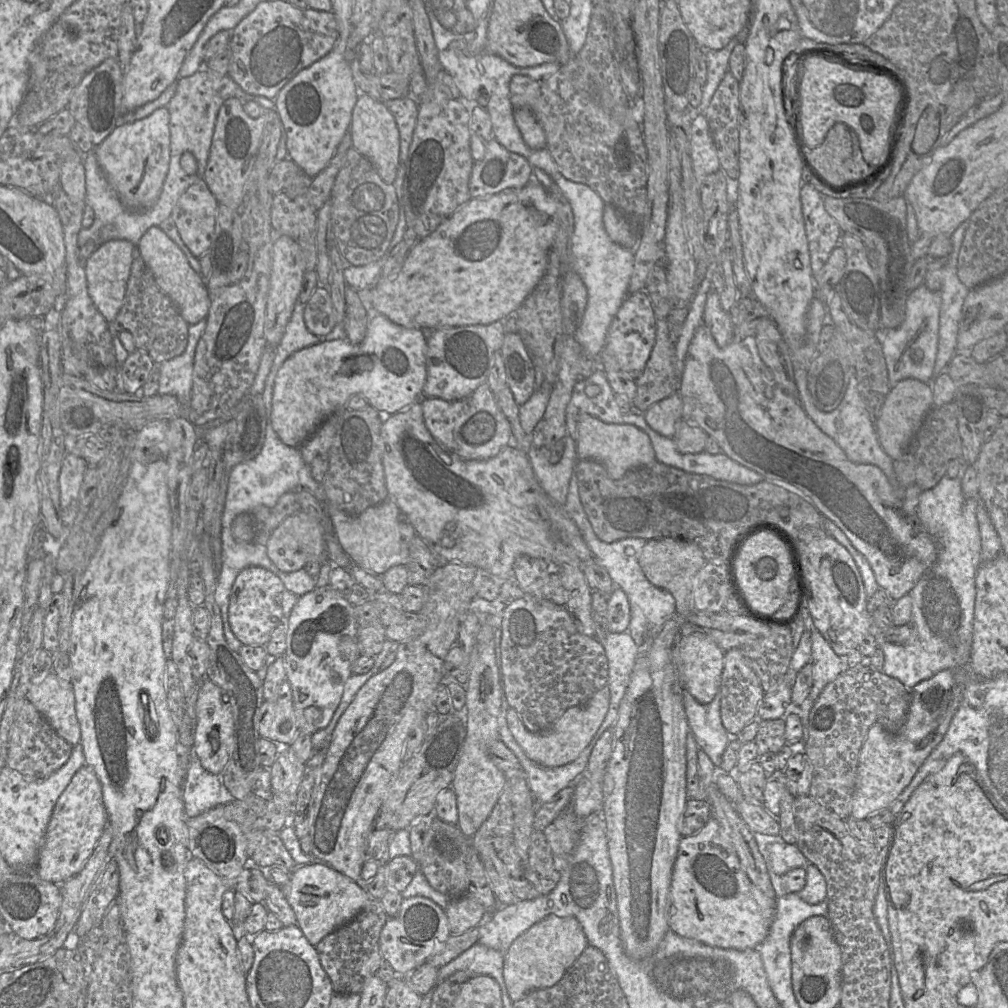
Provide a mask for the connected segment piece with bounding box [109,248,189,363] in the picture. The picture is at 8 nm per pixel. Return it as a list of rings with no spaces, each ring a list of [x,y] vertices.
[[[138,248],[134,252],[123,305],[109,325],[116,331],[129,331],[136,349],[145,351],[155,363],[170,360],[186,350],[189,325],[172,300],[157,285]]]

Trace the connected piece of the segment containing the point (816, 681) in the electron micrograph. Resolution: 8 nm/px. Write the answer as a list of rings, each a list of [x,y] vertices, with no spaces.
[[[811,629],[811,660],[813,664],[813,685],[809,695],[798,706],[792,706],[789,712],[796,713],[802,722],[804,740],[808,731],[810,711],[824,687],[834,681],[845,669],[845,659],[837,655],[822,634]]]

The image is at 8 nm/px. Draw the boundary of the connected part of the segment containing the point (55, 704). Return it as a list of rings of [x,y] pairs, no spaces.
[[[52,672],[37,683],[31,683],[26,694],[31,702],[54,731],[72,746],[80,744],[81,730],[76,716],[75,696],[71,684],[61,682]]]

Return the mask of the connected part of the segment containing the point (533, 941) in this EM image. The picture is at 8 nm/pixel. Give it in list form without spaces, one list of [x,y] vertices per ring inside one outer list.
[[[550,914],[531,926],[513,941],[504,955],[503,978],[511,1001],[517,1002],[532,990],[558,983],[587,946],[583,928],[573,916]]]

